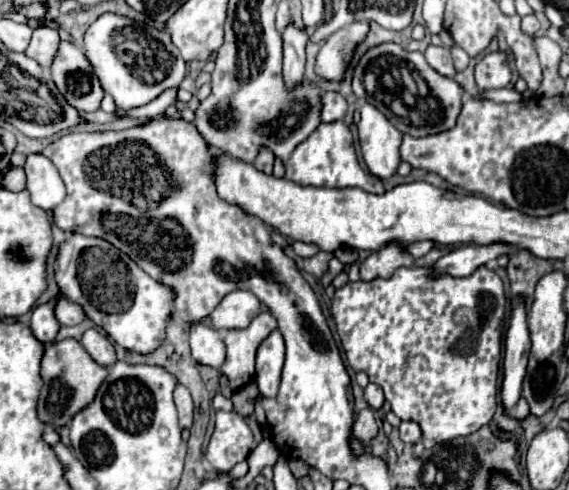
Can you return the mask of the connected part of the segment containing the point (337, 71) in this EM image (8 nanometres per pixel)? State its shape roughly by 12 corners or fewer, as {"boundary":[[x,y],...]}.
{"boundary":[[366,22],[334,32],[316,58],[316,74],[340,80]]}

